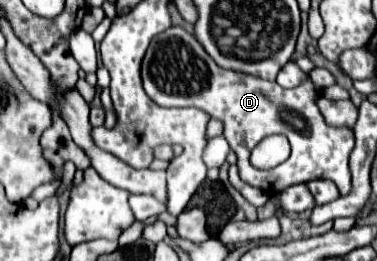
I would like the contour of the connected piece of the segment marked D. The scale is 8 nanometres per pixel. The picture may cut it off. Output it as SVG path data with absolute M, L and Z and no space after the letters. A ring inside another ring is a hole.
M169 27L163 33L159 33L157 37L153 37L153 41L143 57L143 63L141 63L141 79L143 79L145 93L157 105L161 105L161 107L197 107L197 109L205 111L209 117L219 119L223 123L223 137L229 141L231 149L237 155L239 177L245 183L259 187L265 193L275 193L277 185L279 185L279 193L281 193L283 189L297 185L297 183L307 183L313 179L331 179L339 187L341 195L351 191L349 155L355 145L353 131L349 127L331 127L325 123L325 119L317 107L319 89L311 83L311 79L307 79L305 83L301 83L295 89L283 89L275 81L265 81L259 77L249 77L243 73L235 73L235 71L227 71L223 67L217 67L217 63L205 53L205 49L199 45L199 41L181 27ZM275 133L287 137L287 141L291 145L289 159L269 171L255 169L249 163L249 155L251 155L253 147L263 137L275 135Z

